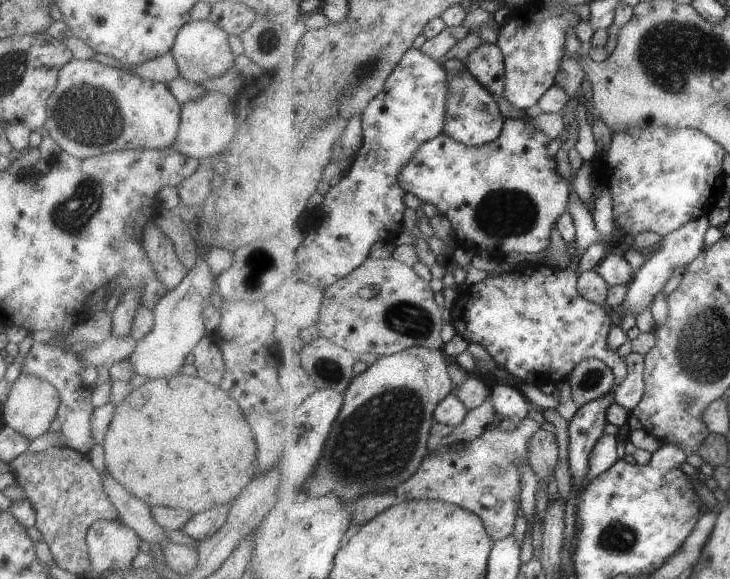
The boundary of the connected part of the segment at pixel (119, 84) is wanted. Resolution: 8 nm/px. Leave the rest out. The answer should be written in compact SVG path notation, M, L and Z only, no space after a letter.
M71 59L67 64L61 67L61 70L57 73L57 86L53 89L53 92L49 95L45 103L46 116L45 124L43 128L47 130L47 134L53 139L53 142L59 146L60 150L70 154L72 157L78 159L89 158L92 156L99 156L100 154L110 153L120 150L139 150L139 149L157 149L169 148L175 142L175 136L177 136L177 129L179 128L180 119L180 104L178 100L171 94L171 91L162 82L153 82L150 80L143 80L140 76L135 76L131 72L125 72L120 68L107 66L97 62L95 60L81 60Z

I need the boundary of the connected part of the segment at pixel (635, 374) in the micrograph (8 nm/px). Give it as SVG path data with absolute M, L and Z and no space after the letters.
M631 352L625 357L625 362L628 364L629 376L615 390L615 402L632 412L646 393L646 355Z

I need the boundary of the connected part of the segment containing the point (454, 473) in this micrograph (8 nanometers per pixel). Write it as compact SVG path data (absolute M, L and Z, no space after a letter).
M530 417L519 424L521 426L517 426L513 432L507 432L492 422L480 436L467 443L467 448L461 452L429 453L421 468L397 487L397 496L401 500L429 498L453 502L480 516L495 542L505 540L511 536L517 522L519 466L528 464L529 446L533 435L540 430L539 424Z

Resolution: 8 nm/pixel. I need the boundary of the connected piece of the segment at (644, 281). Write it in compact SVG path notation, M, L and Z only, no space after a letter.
M708 215L700 216L699 218L690 220L681 228L665 235L661 240L661 248L656 252L644 265L635 273L634 279L628 284L629 292L627 298L623 300L623 304L613 309L611 317L613 317L613 325L619 320L623 320L627 314L638 315L643 312L658 292L668 290L667 282L675 271L677 266L687 266L693 259L705 249L705 234L707 229L711 227Z

